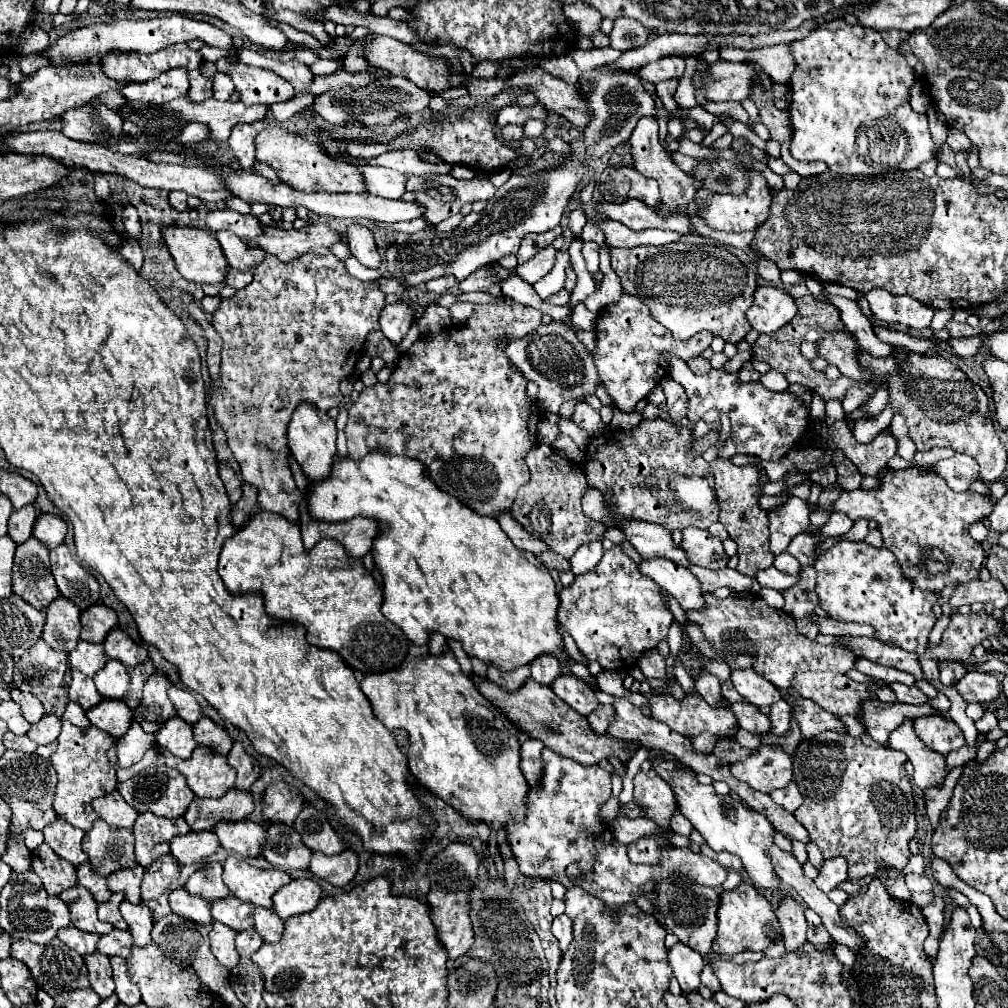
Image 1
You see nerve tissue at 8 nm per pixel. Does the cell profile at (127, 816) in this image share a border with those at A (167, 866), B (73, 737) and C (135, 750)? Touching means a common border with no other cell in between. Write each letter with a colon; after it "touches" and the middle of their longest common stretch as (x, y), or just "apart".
A: apart
B: touches (96, 798)
C: apart

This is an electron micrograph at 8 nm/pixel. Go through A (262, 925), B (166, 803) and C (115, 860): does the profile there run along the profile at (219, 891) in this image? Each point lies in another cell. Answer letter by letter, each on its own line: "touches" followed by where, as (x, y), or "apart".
A: apart
B: apart
C: apart

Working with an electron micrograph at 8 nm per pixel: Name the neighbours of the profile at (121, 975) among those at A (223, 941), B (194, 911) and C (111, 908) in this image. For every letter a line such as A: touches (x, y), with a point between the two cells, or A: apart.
A: apart
B: apart
C: apart

